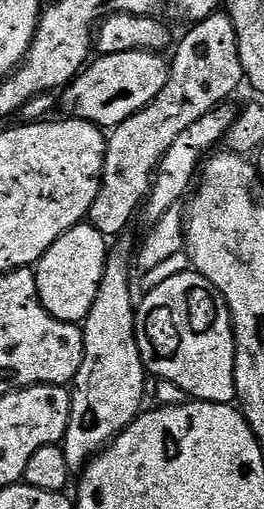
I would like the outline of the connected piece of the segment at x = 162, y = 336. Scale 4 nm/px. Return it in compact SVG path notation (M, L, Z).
M193 269L180 273L176 277L168 277L168 281L164 281L164 285L156 285L156 289L152 289L152 293L141 296L140 302L136 307L134 316L134 324L136 325L136 341L140 349L140 357L142 364L145 365L147 372L151 376L154 375L158 379L163 379L166 383L171 383L174 387L179 387L183 391L183 396L189 397L191 400L200 403L234 403L238 398L238 390L236 389L236 377L234 370L236 369L236 345L234 344L234 322L230 319L230 310L224 301L224 297L219 293L213 285L208 282L199 271Z

